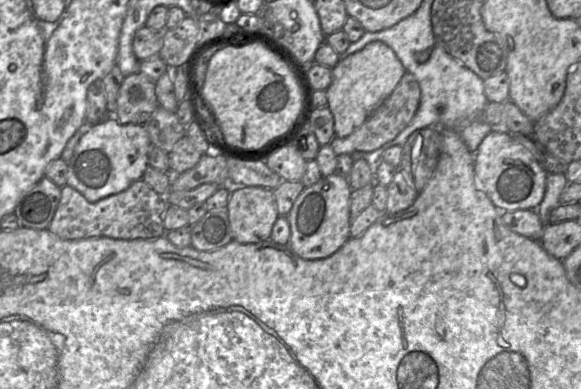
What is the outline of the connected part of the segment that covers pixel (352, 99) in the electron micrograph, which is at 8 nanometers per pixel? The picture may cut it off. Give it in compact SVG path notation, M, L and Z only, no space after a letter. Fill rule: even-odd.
M381 41L370 42L363 49L341 59L332 68L332 82L326 89L335 137L346 137L363 124L392 93L405 72L393 49Z

